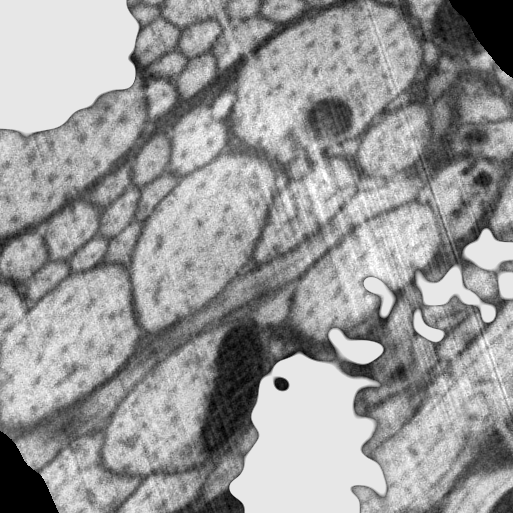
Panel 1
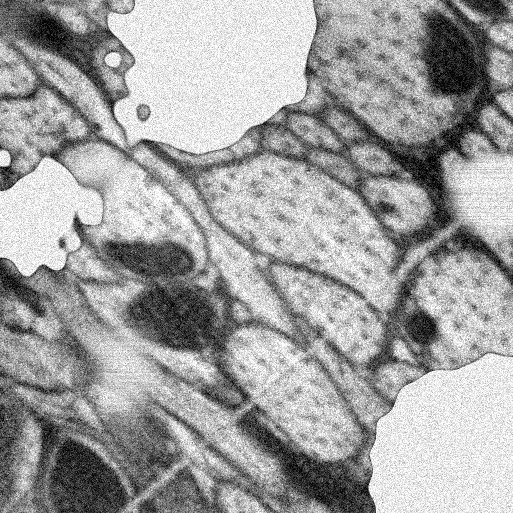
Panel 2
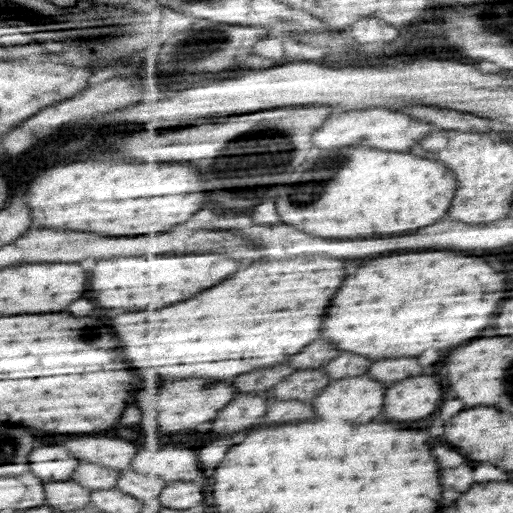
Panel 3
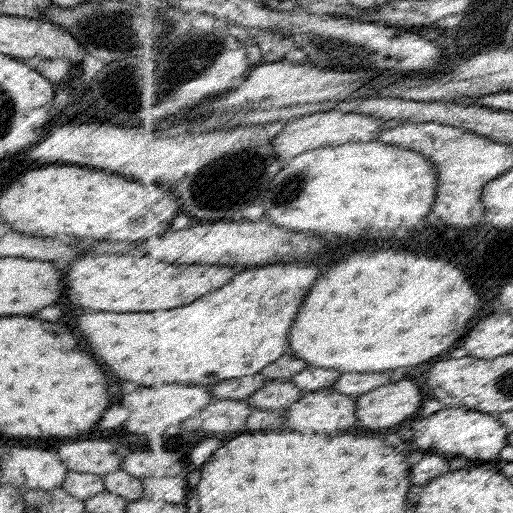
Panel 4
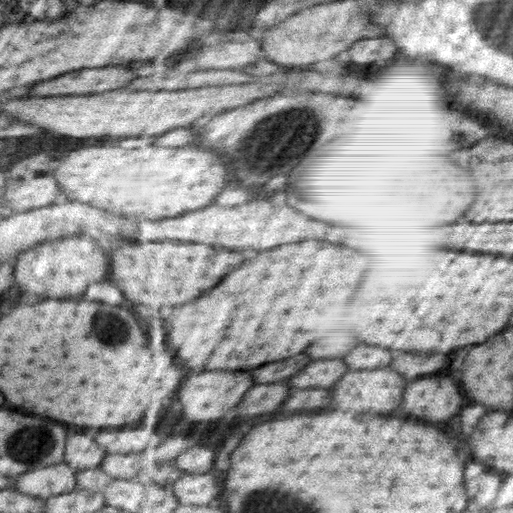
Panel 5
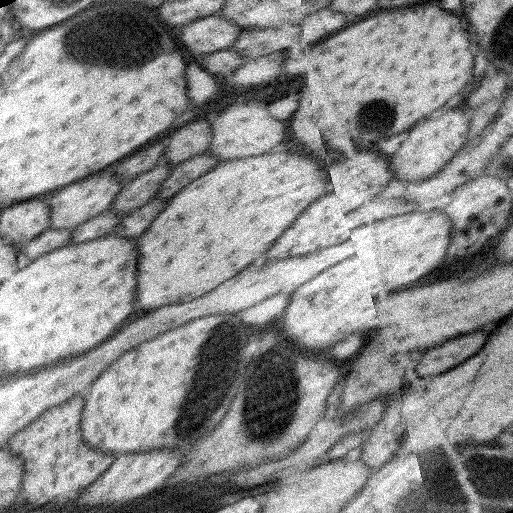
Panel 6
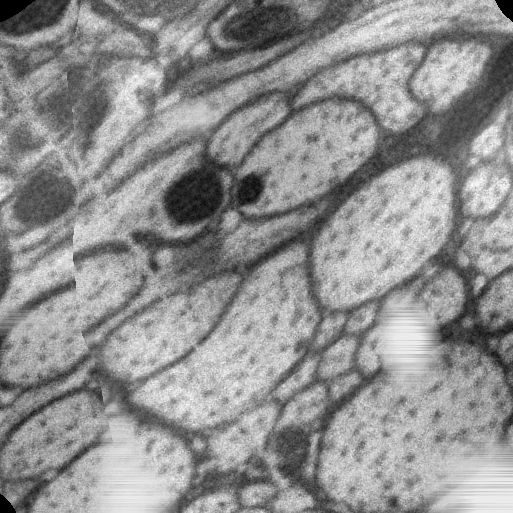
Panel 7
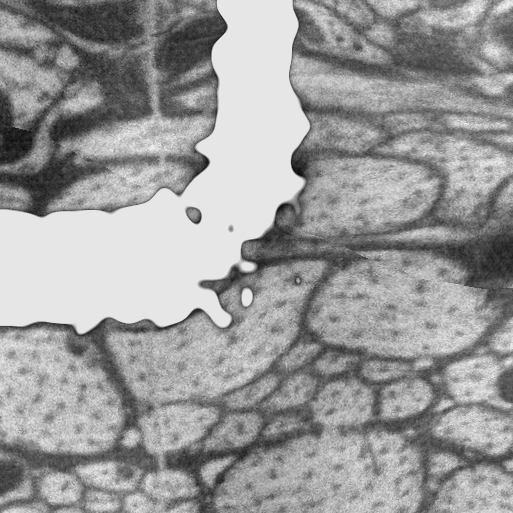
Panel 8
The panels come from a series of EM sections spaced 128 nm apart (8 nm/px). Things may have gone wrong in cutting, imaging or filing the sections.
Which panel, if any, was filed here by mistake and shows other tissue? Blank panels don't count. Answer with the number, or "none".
none

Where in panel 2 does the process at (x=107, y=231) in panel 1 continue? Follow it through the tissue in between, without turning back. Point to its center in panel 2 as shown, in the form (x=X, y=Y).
(x=307, y=127)

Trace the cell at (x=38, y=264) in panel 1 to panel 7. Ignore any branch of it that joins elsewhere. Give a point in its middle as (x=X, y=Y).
(x=443, y=300)

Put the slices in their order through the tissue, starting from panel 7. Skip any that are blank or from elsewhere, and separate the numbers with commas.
7, 4, 8, 3, 2, 5, 6, 1

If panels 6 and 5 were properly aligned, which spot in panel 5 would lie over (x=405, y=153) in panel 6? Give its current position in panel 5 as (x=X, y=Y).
(x=99, y=271)

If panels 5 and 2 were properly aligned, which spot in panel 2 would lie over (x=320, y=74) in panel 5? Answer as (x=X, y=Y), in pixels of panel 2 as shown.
(x=75, y=332)

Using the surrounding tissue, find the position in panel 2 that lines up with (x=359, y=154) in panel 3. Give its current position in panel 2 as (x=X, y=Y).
(x=112, y=247)

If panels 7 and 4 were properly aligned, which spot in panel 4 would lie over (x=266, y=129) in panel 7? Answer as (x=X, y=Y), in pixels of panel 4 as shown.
(x=323, y=146)

